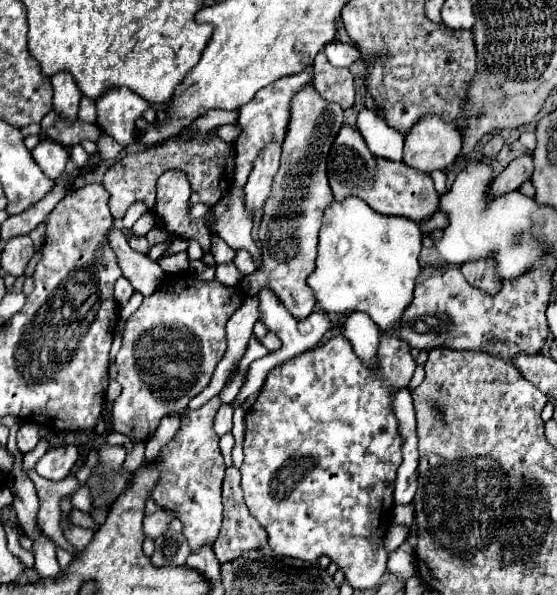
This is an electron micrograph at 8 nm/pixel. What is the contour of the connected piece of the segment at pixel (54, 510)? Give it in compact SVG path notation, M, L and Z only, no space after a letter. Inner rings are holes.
M32 470L28 472L28 477L33 481L39 496L38 525L57 546L59 545L76 557L78 552L63 535L60 525L62 513L59 504L64 495L75 493L82 487L82 484L74 475L54 482L40 477L35 470Z

